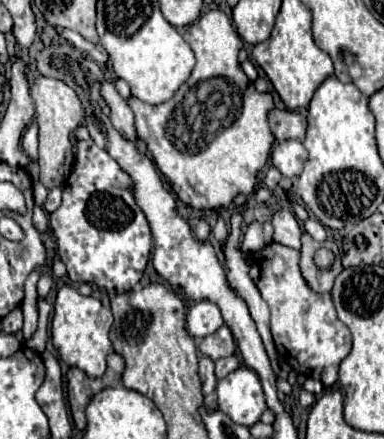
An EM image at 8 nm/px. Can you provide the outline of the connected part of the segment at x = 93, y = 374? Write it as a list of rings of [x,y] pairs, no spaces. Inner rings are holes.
[[[65,285],[59,289],[55,301],[55,315],[51,325],[51,341],[63,363],[79,367],[87,377],[97,379],[105,373],[105,357],[111,349],[109,329],[113,323],[111,311],[107,311],[95,297],[85,297],[77,289]]]

